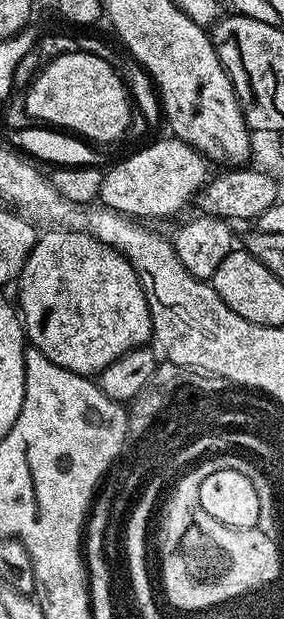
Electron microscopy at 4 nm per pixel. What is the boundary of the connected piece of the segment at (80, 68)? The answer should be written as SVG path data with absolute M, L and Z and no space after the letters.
M59 53L48 64L41 66L26 93L26 113L38 123L45 123L59 130L69 131L87 142L114 141L126 133L130 125L130 109L132 111L132 100L122 79L122 74L105 57L96 54L85 53Z

